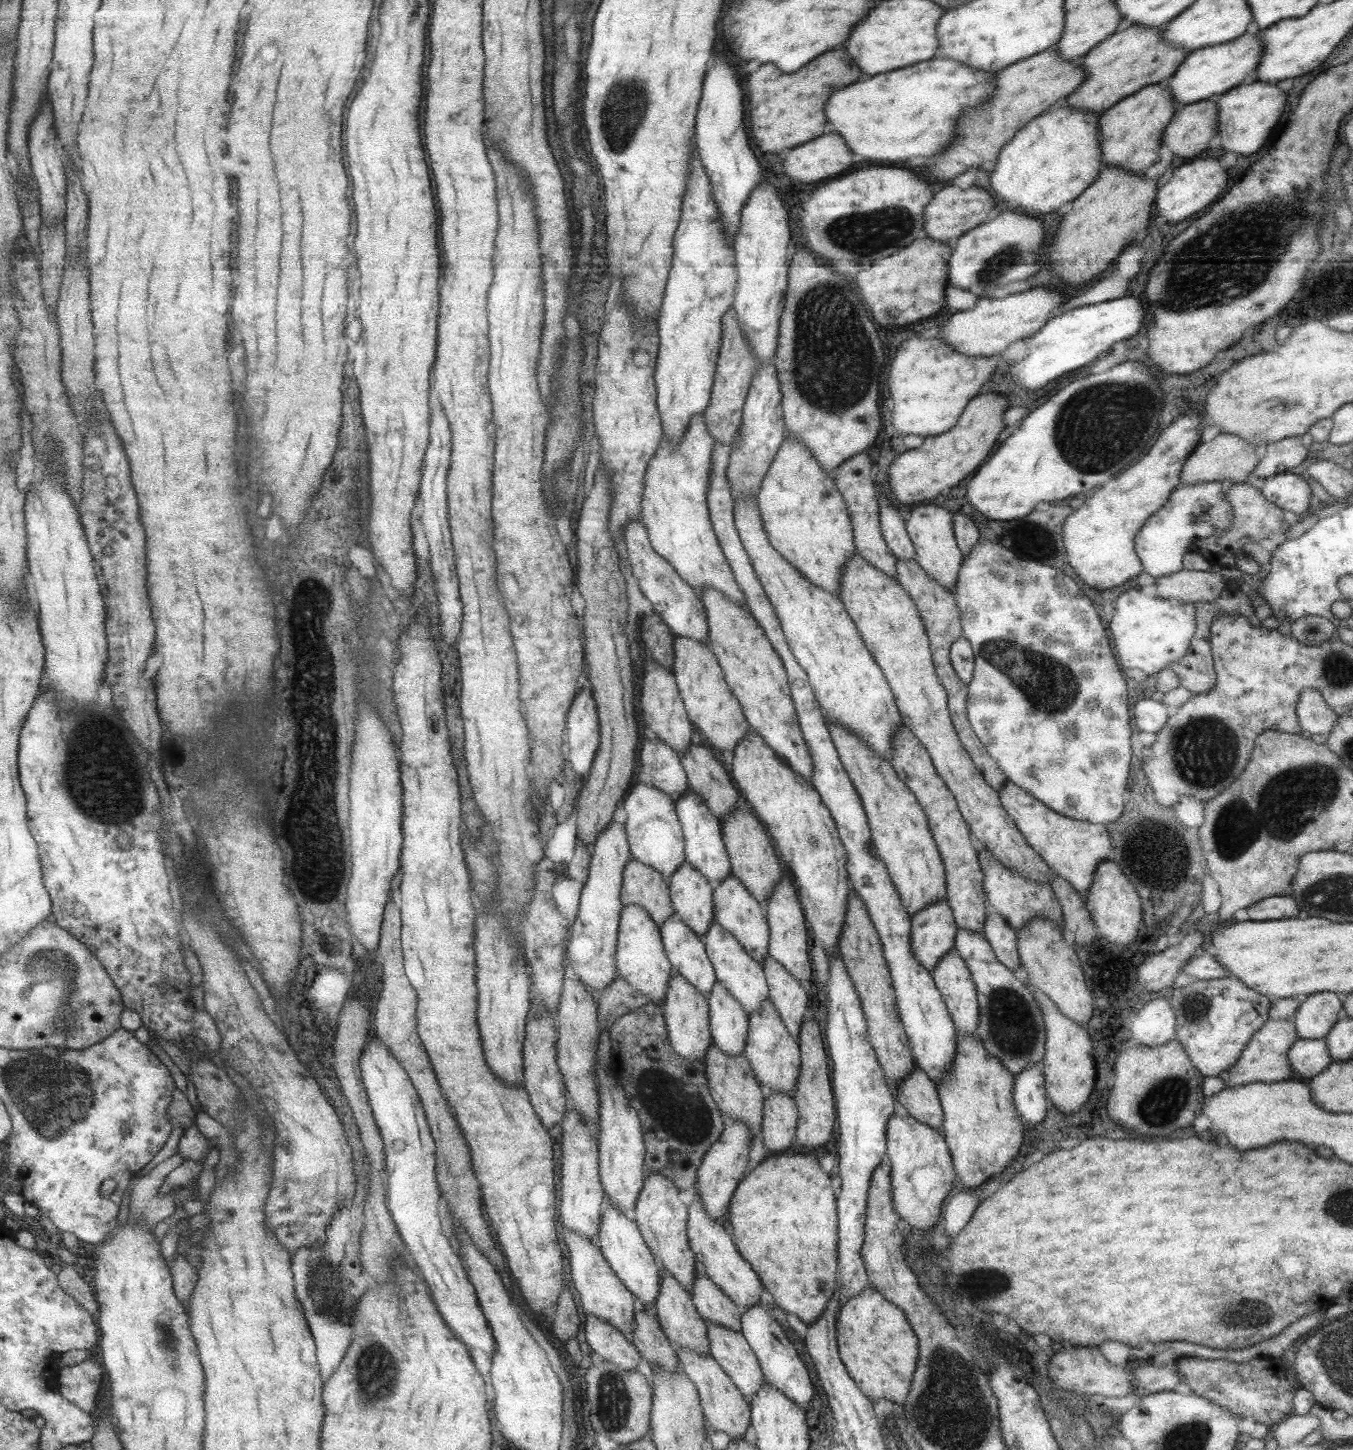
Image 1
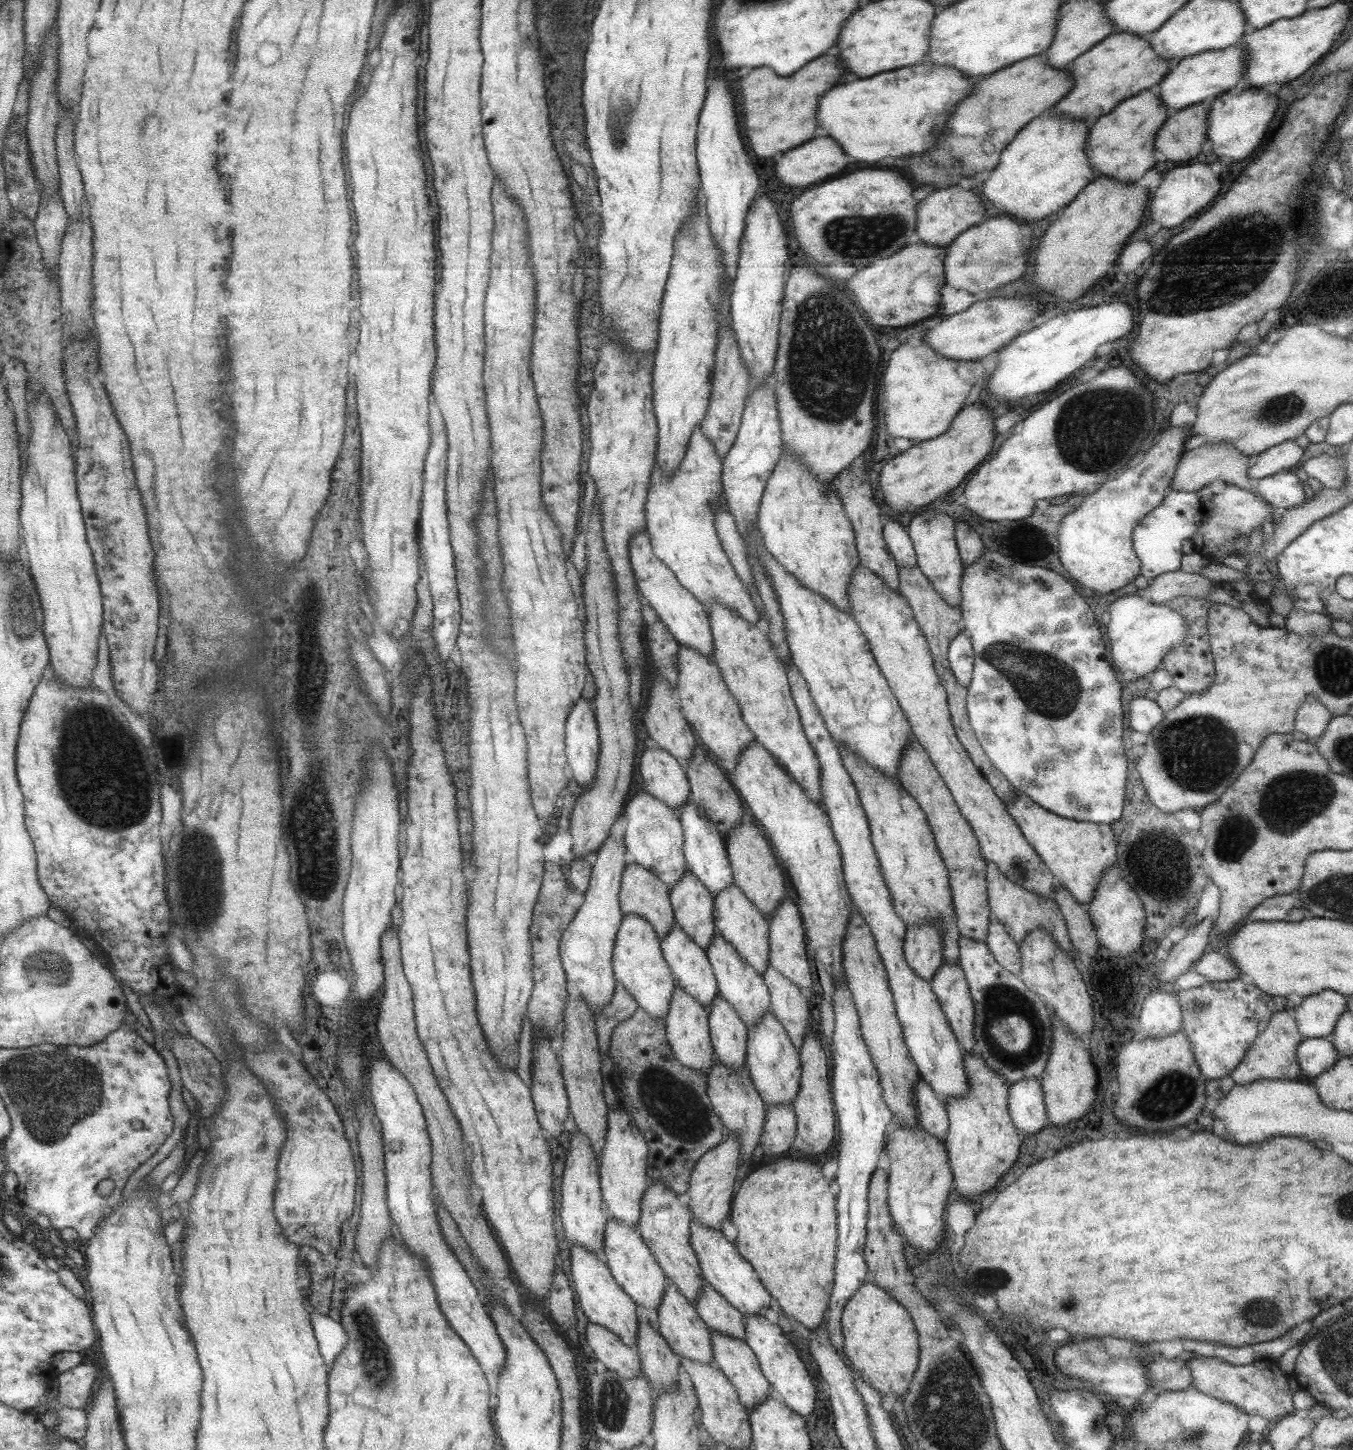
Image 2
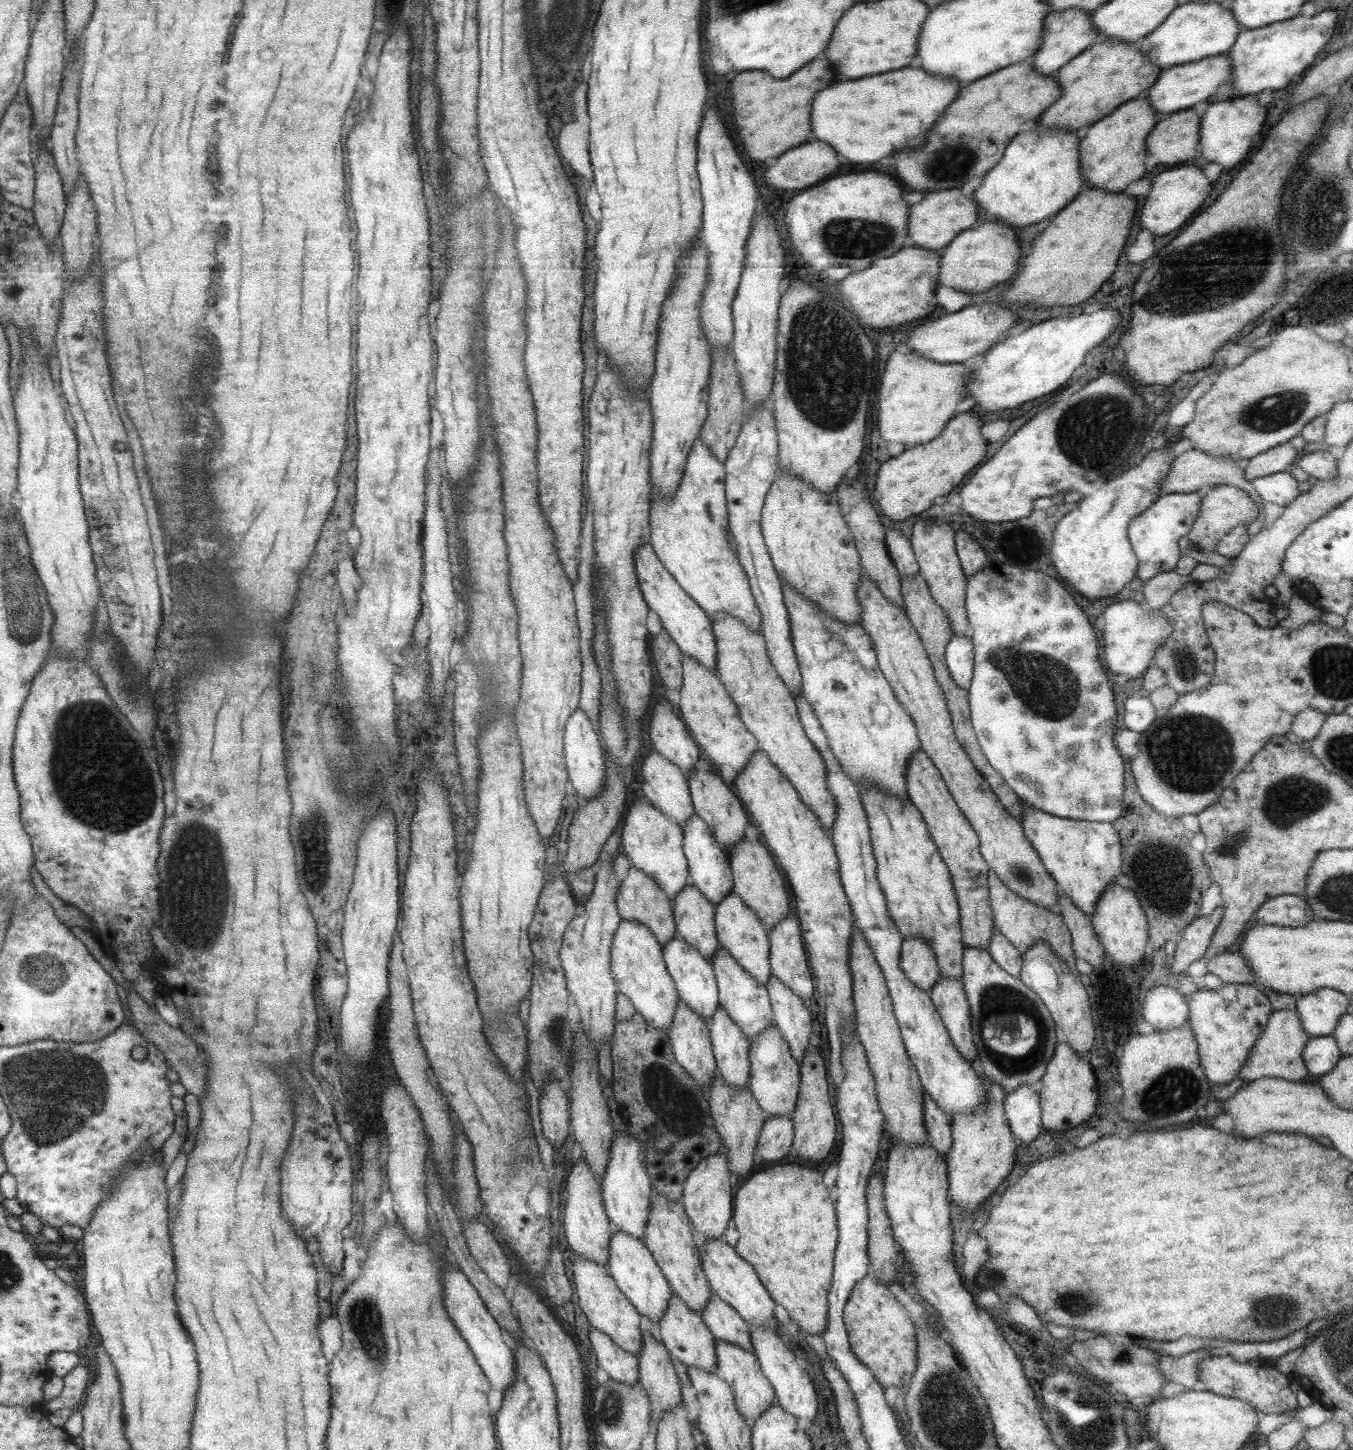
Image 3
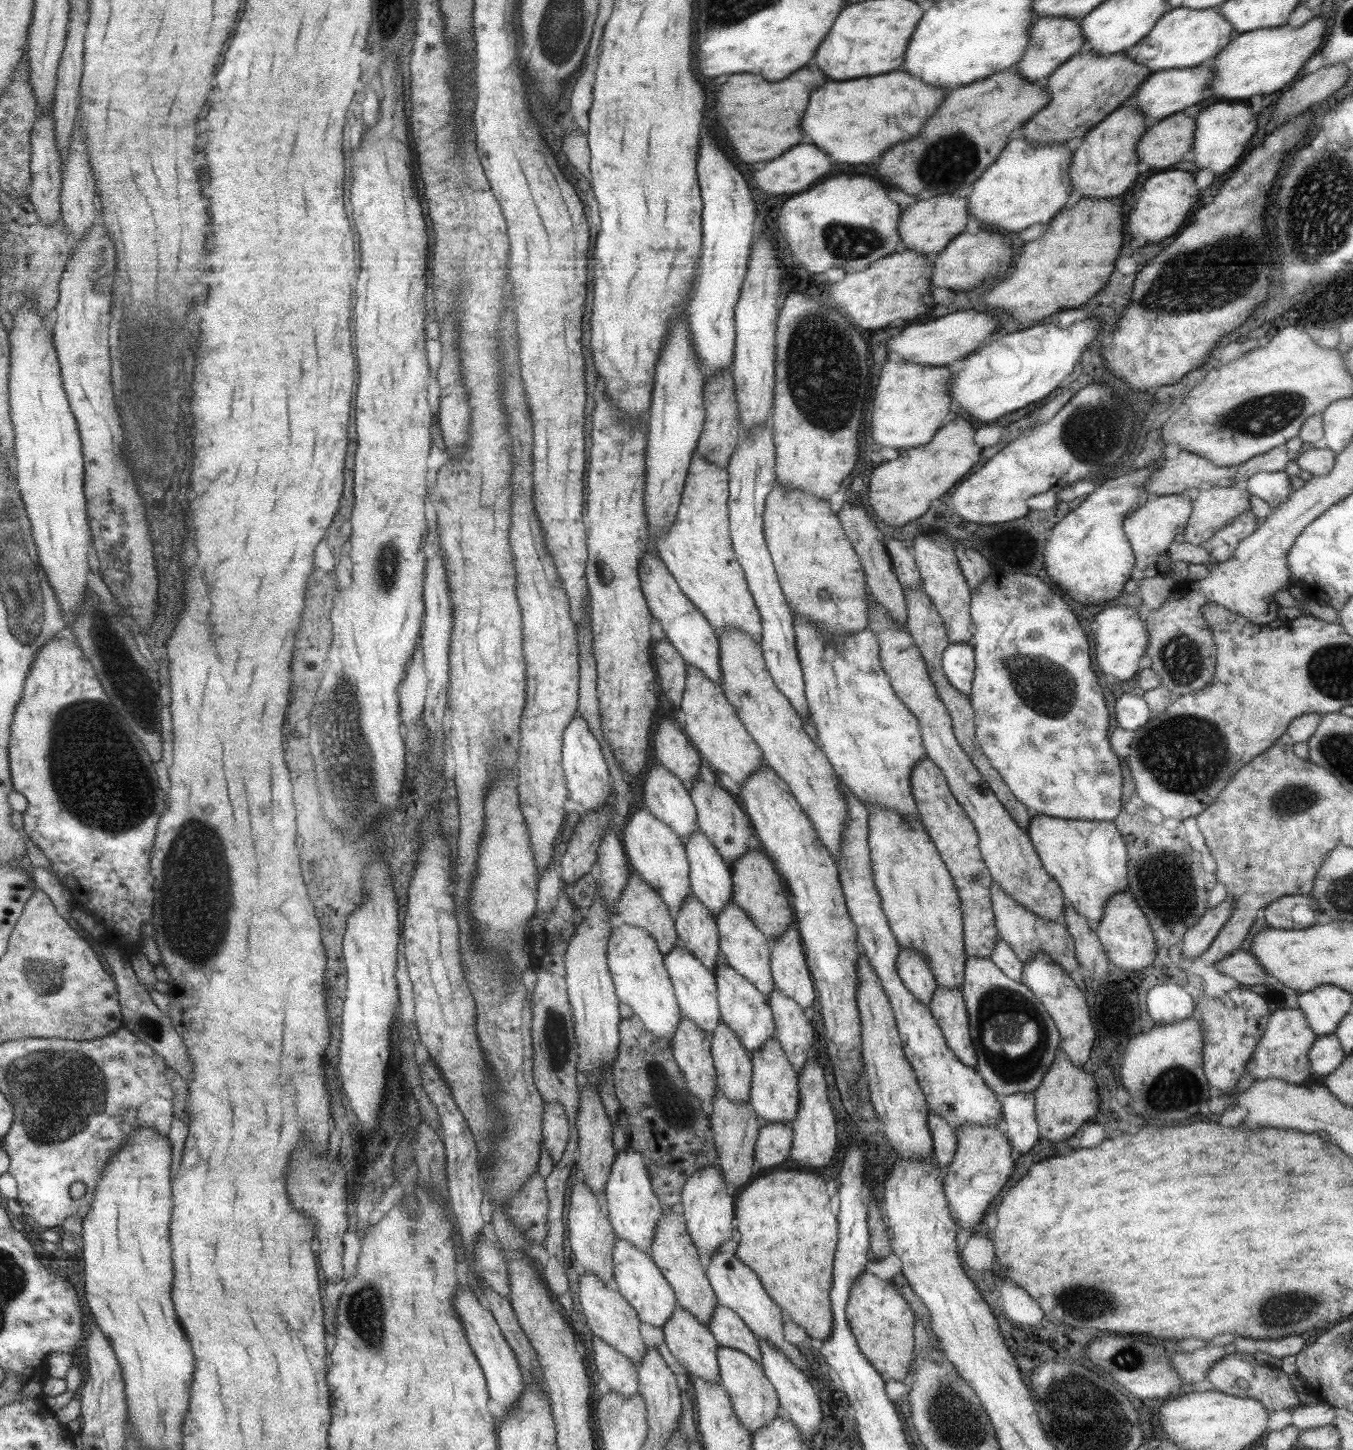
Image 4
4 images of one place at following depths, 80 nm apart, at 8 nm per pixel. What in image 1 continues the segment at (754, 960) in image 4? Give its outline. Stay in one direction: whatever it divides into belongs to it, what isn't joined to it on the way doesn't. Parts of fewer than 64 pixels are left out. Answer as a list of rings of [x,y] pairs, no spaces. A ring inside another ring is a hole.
[[[733,874],[720,880],[712,889],[712,907],[714,922],[719,923],[730,932],[738,943],[758,963],[768,955],[768,925],[764,917],[763,907],[747,892],[745,885]]]

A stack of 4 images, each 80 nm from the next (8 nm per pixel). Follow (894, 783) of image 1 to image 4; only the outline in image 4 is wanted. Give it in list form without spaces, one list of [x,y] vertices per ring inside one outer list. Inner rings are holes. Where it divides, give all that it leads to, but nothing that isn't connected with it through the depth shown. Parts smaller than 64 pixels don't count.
[[[869,808],[867,846],[869,846],[872,877],[880,896],[880,905],[898,945],[901,949],[908,948],[923,953],[938,987],[959,988],[964,981],[964,962],[967,958],[963,942],[960,900],[953,879],[925,827],[913,818],[903,818],[895,810]]]

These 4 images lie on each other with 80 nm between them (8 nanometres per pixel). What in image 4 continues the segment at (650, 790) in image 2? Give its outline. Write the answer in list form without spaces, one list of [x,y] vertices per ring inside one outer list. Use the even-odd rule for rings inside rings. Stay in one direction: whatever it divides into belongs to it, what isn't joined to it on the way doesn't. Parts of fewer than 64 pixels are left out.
[[[656,760],[646,767],[645,782],[643,782],[643,805],[651,812],[651,816],[668,824],[684,844],[689,840],[690,832],[698,827],[696,811],[690,800],[689,792],[681,786],[681,780],[677,780],[677,776],[673,776],[673,773],[659,761]]]

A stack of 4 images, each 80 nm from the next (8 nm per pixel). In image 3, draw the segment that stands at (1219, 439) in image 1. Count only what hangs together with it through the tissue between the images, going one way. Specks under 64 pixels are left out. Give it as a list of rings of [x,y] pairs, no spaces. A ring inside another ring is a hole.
[[[1197,449],[1186,450],[1173,459],[1171,468],[1165,480],[1162,480],[1162,483],[1159,484],[1159,488],[1160,492],[1165,493],[1192,493],[1207,484],[1234,486],[1246,492],[1258,504],[1258,517],[1246,526],[1247,534],[1249,534],[1249,536],[1255,536],[1262,530],[1263,526],[1265,526],[1265,513],[1263,513],[1263,507],[1258,498],[1257,491],[1254,489],[1251,481],[1248,481],[1244,477],[1243,464],[1235,459],[1209,456],[1206,452],[1198,451]]]

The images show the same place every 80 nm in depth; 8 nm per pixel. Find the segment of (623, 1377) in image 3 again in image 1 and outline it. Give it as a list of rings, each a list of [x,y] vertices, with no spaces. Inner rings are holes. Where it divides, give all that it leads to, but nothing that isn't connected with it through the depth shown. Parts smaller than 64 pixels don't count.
[[[586,1315],[583,1336],[592,1352],[602,1356],[604,1361],[613,1363],[623,1371],[633,1371],[640,1354],[617,1328],[609,1326],[605,1320]]]

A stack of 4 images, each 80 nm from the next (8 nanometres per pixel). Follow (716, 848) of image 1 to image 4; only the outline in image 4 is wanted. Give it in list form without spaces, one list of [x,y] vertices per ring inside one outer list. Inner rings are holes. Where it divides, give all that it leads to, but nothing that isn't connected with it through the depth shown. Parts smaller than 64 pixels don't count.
[[[699,827],[690,832],[688,837],[689,840],[684,843],[684,850],[688,860],[690,892],[701,901],[701,904],[704,904],[709,909],[709,914],[717,916],[723,906],[732,900],[731,865],[727,864],[721,858],[721,855],[717,854],[717,850],[705,838],[704,832]]]

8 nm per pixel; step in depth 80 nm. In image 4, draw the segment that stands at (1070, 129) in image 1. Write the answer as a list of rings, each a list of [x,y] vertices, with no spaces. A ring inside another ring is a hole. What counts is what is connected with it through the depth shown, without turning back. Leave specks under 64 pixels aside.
[[[1016,128],[997,160],[988,165],[973,184],[973,190],[969,194],[969,214],[973,214],[976,220],[981,220],[985,229],[1003,234],[1021,232],[1027,226],[1041,224],[1041,228],[1044,227],[1063,208],[1071,194],[1068,173],[1071,157],[1072,151],[1066,142],[1031,144],[1022,135],[1021,128]]]

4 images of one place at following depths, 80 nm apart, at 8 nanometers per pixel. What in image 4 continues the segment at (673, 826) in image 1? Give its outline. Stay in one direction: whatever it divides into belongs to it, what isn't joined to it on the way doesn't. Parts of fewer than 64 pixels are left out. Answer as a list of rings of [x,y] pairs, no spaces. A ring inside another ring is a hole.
[[[643,807],[627,818],[619,833],[631,872],[637,873],[647,884],[654,887],[654,891],[657,891],[673,914],[685,896],[691,894],[688,860],[684,844],[677,838],[676,832],[668,824],[651,816],[651,812]]]

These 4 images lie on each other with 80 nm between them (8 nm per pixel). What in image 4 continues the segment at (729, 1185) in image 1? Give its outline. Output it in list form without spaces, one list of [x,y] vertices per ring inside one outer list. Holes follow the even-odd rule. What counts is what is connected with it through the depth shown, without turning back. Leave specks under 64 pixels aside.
[[[706,1164],[698,1168],[683,1183],[681,1191],[681,1204],[686,1231],[697,1248],[699,1256],[711,1258],[719,1249],[720,1244],[731,1238],[731,1220],[733,1211],[734,1188],[724,1181],[722,1170],[717,1164]]]

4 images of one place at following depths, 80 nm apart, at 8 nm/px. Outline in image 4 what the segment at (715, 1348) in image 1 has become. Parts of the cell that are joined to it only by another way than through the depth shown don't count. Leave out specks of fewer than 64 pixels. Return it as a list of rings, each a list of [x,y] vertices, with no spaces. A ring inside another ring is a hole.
[[[721,1345],[716,1348],[716,1359],[720,1383],[729,1395],[732,1410],[751,1434],[781,1413],[774,1386],[765,1378],[762,1366],[756,1360],[751,1360],[744,1352]]]

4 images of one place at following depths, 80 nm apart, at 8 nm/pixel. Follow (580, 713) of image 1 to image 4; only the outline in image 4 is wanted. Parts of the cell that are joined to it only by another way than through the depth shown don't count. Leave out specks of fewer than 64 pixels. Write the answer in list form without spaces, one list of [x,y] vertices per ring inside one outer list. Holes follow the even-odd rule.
[[[575,714],[564,728],[561,754],[570,807],[585,814],[603,808],[605,802],[613,794],[610,774],[603,761],[599,742],[597,742],[595,735],[589,730],[587,722],[578,714]]]

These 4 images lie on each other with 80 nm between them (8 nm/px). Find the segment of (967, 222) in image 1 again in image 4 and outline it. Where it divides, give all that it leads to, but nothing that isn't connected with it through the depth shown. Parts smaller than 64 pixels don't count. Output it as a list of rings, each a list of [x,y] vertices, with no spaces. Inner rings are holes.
[[[937,194],[929,200],[919,200],[911,206],[903,209],[899,220],[899,236],[905,248],[929,254],[929,252],[941,252],[949,240],[953,240],[969,222],[969,211],[965,198],[957,198],[953,194]]]

